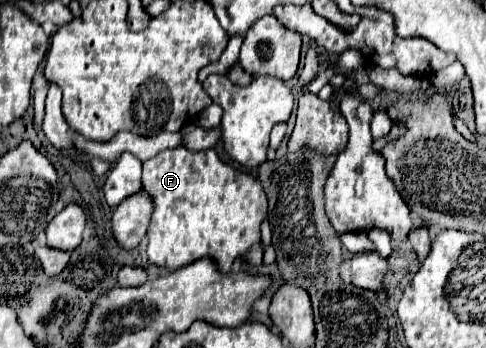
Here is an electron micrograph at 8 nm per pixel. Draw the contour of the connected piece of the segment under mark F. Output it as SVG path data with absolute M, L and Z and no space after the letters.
M176 147L158 153L156 157L144 161L142 189L154 201L154 213L148 225L148 259L158 267L176 271L192 261L210 257L216 261L216 267L222 273L228 273L232 269L232 263L238 257L244 257L250 247L260 241L260 223L268 211L262 185L250 173L222 163L214 149L192 153L186 147Z

